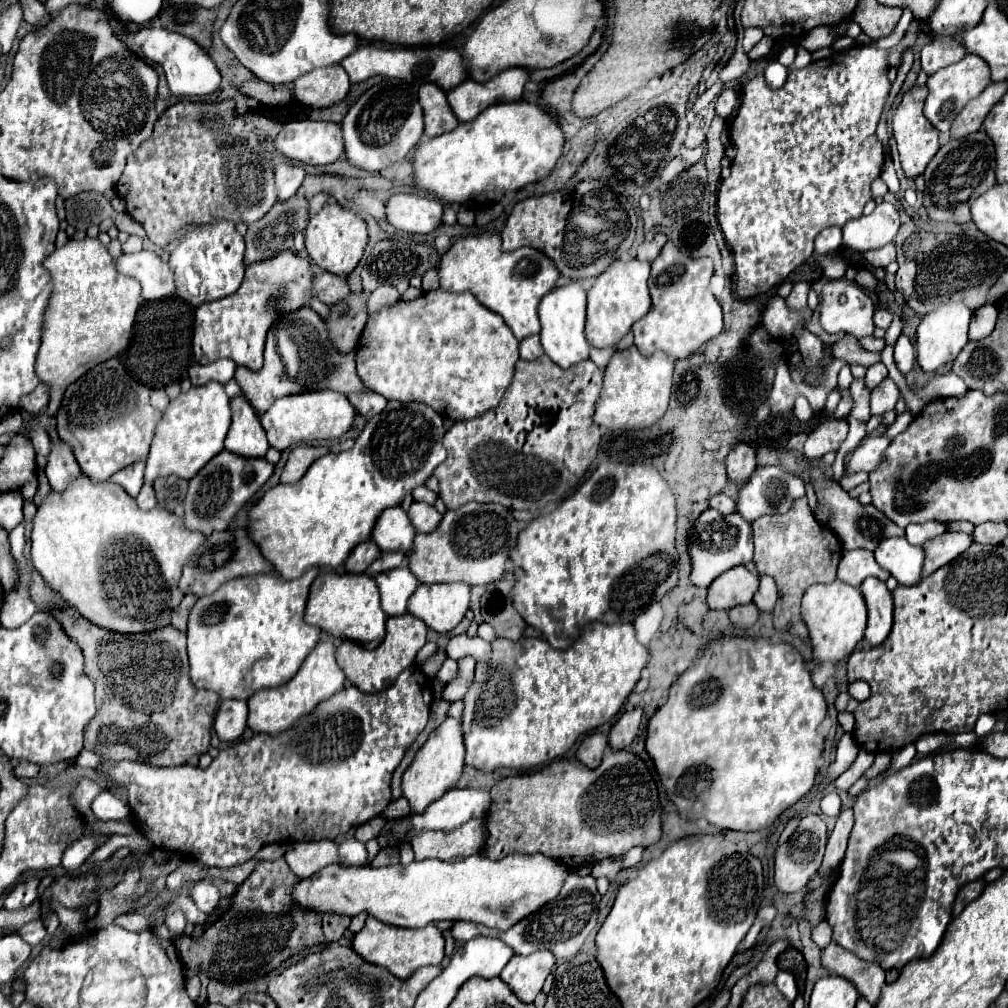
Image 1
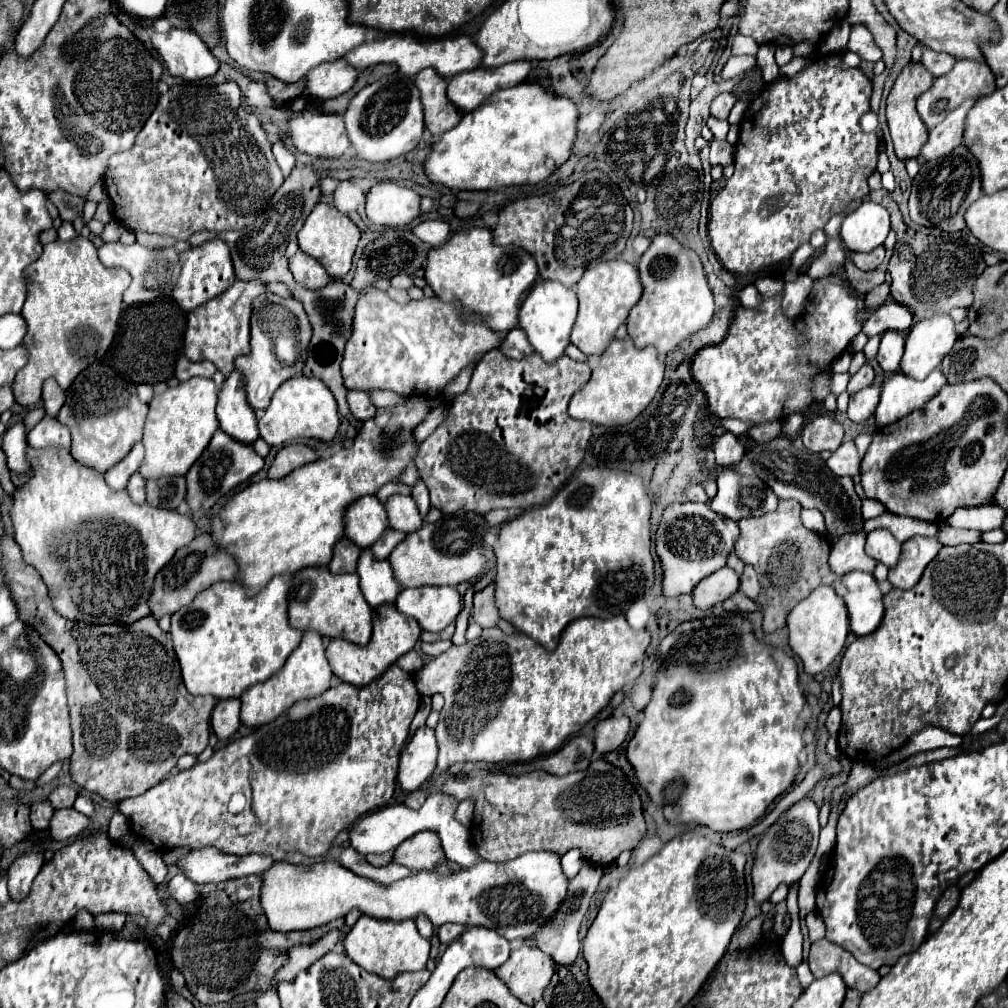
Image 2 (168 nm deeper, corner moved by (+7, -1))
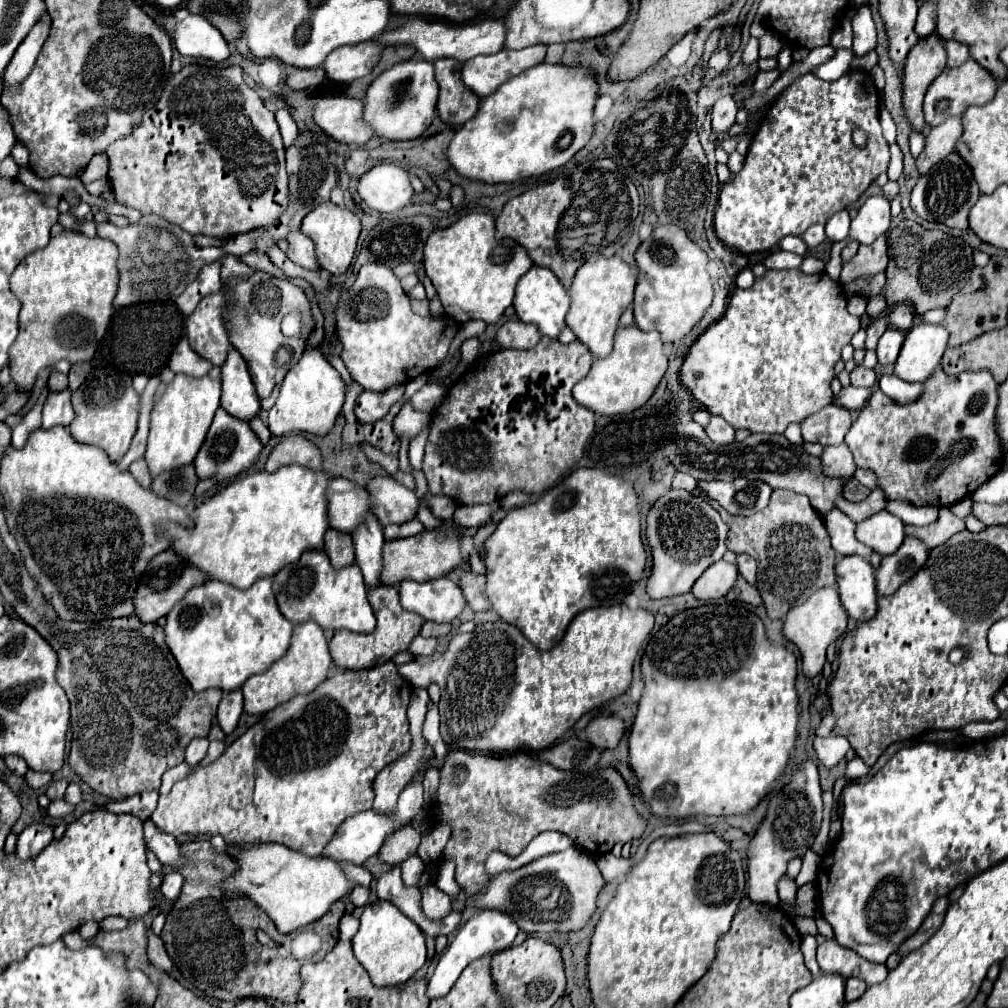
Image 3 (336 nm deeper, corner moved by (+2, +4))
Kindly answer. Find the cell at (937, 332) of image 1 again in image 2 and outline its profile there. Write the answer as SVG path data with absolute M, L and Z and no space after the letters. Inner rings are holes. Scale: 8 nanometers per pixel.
M936 313L914 323L906 335L906 351L900 363L904 375L926 379L958 341L956 323L948 313Z

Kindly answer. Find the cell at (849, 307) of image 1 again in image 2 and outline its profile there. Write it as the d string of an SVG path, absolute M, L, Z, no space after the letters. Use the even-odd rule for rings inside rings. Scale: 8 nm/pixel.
M826 285L822 301L818 305L806 305L806 313L796 321L788 319L782 313L780 301L782 295L764 297L764 309L760 309L760 313L738 307L728 337L720 345L700 349L700 353L696 355L692 363L692 375L702 385L710 411L718 417L736 417L752 423L762 423L788 417L794 411L804 411L812 403L812 379L822 373L822 369L826 369L840 353L844 353L850 341L862 331L862 323L856 319L856 297L842 285Z

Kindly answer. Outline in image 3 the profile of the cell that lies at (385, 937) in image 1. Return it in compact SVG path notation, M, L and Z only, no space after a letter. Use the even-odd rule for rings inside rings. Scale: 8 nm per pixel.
M385 900L365 906L359 932L353 938L353 950L361 966L369 972L371 982L379 988L407 982L427 960L425 934L421 928L417 928L417 924L413 924L413 920L409 920L397 906Z

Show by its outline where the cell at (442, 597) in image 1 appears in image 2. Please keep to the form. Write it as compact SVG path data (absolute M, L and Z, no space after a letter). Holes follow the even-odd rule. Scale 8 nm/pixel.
M416 587L400 591L396 609L414 617L424 631L436 633L456 621L462 601L456 587Z

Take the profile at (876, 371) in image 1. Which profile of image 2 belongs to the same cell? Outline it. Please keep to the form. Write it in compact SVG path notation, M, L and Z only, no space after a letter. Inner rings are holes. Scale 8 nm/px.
M862 365L862 369L854 377L850 377L850 383L848 383L846 391L848 391L848 395L854 395L860 389L872 385L872 381L874 381L874 369L870 365Z

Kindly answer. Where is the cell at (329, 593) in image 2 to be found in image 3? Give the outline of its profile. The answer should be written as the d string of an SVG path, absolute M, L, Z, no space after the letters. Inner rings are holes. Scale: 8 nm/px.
M307 550L299 562L289 564L273 576L273 592L281 614L301 624L307 620L317 622L323 630L353 630L369 634L375 628L375 616L367 602L367 586L357 564L335 570L323 550Z

